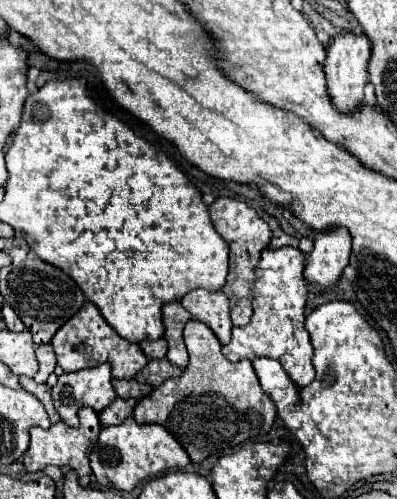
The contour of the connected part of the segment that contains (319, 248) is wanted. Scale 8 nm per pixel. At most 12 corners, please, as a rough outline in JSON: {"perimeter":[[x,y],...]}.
{"perimeter":[[346,229],[314,231],[304,277],[318,287],[338,281],[350,259]]}

